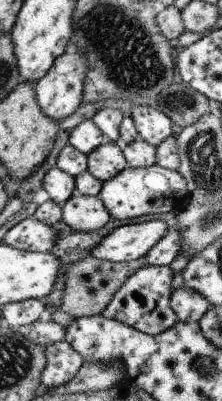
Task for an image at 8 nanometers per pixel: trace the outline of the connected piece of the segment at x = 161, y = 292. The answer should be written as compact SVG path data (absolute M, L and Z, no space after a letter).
M143 265L113 294L100 316L118 321L151 337L162 334L177 322L175 314L168 306L172 294L170 290L172 276L167 265L163 267Z

